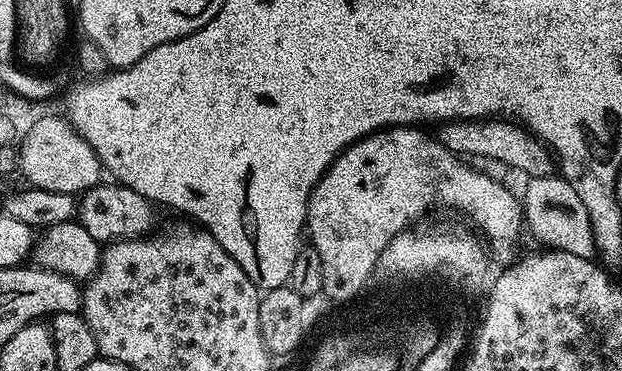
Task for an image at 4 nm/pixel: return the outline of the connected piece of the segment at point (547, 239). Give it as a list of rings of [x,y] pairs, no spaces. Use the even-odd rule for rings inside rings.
[[[553,175],[550,177],[533,177],[527,184],[524,193],[522,192],[522,208],[527,232],[532,232],[544,244],[541,246],[548,249],[561,249],[562,251],[570,251],[570,255],[595,258],[597,251],[592,234],[592,220],[586,207],[582,207],[582,199],[578,199],[578,191],[574,191],[571,183],[564,177]]]

